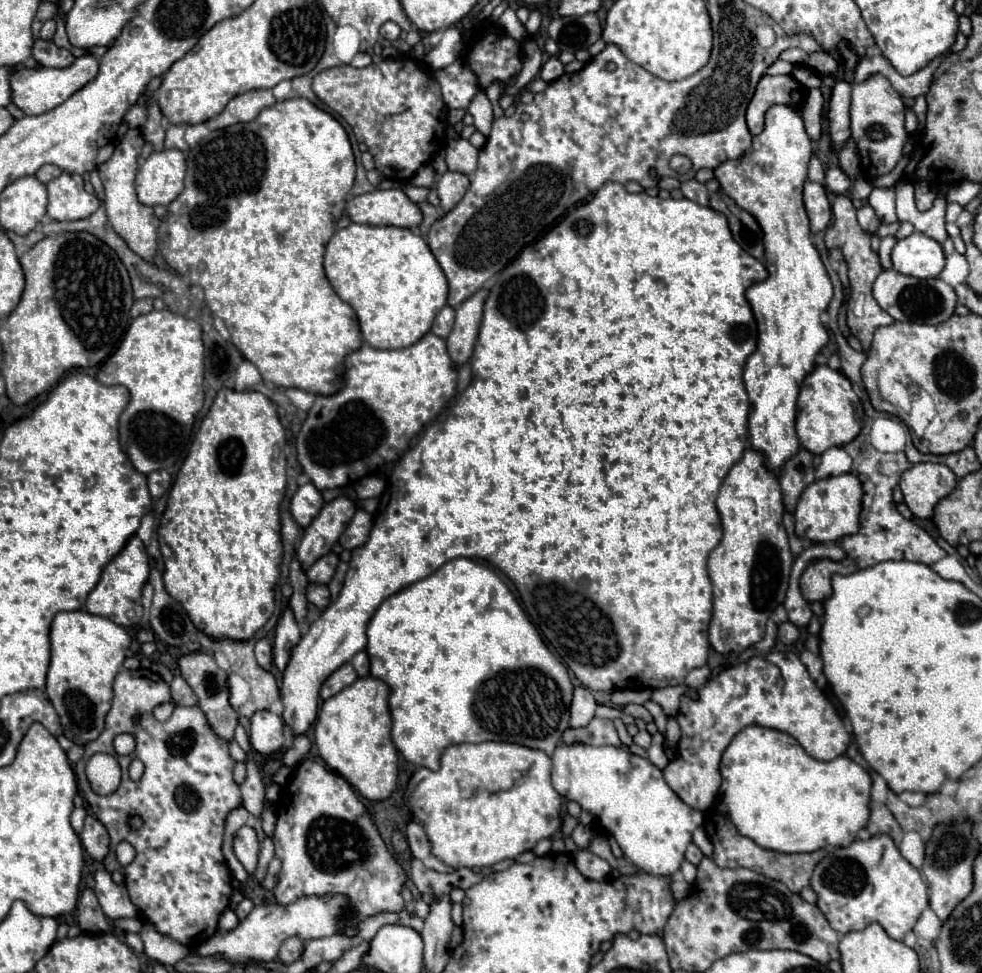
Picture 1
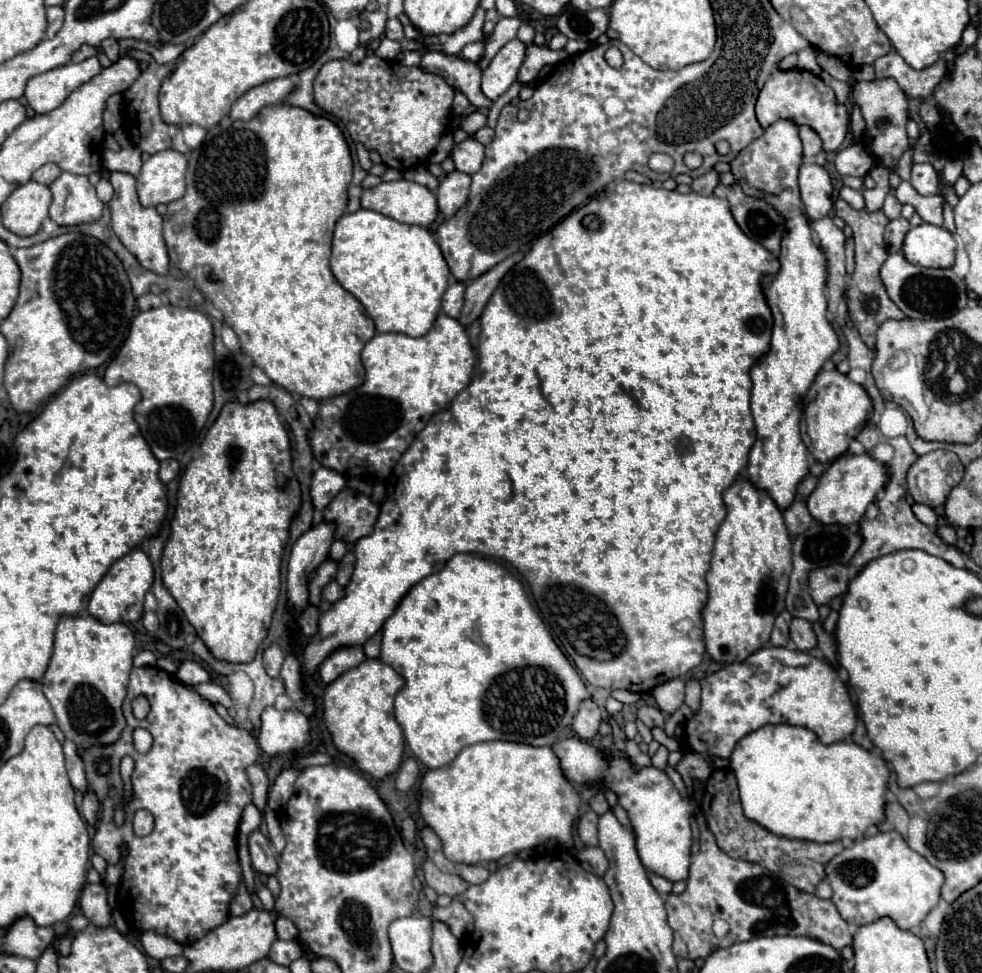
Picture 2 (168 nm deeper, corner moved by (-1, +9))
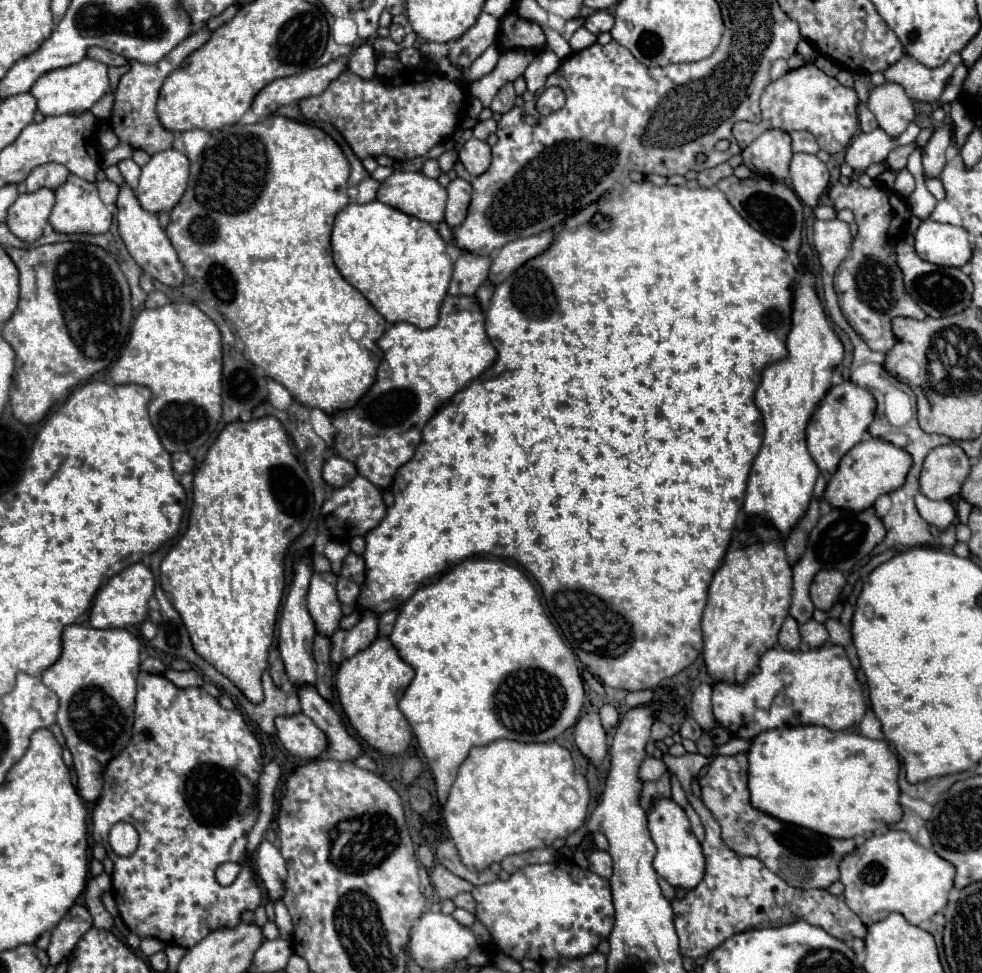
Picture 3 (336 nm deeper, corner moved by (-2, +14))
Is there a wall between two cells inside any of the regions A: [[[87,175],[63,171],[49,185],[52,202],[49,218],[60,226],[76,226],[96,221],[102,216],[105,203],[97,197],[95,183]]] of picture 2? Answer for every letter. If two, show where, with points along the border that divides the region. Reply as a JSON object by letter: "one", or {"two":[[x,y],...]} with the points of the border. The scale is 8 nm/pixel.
{"A":"one"}

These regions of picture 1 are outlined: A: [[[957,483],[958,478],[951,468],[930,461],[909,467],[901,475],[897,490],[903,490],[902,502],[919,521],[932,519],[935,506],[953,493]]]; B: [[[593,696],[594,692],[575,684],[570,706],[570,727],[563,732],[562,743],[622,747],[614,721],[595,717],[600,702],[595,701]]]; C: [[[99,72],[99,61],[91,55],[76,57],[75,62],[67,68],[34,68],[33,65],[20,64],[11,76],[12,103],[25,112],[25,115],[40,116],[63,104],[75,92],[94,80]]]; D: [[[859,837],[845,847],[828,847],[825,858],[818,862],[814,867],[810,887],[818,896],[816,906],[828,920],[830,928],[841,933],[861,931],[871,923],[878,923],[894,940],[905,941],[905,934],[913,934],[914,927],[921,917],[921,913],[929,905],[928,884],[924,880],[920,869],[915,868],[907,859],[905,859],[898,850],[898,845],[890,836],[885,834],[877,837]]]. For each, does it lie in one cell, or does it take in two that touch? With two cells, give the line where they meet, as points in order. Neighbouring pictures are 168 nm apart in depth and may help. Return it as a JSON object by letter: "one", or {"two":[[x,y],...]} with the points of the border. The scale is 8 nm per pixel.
{"A":"one","B":{"two":[[595,717],[586,725],[576,728],[570,727]]},"C":"one","D":"one"}

